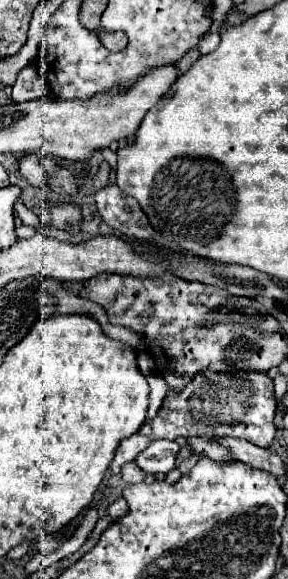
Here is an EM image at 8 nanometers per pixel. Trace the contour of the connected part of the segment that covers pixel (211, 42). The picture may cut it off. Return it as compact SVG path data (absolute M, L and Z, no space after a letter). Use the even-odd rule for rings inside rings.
M211 33L211 35L207 35L207 37L199 43L199 51L201 51L203 55L207 55L207 53L215 51L215 49L217 49L217 45L219 45L219 41L221 41L219 33Z

